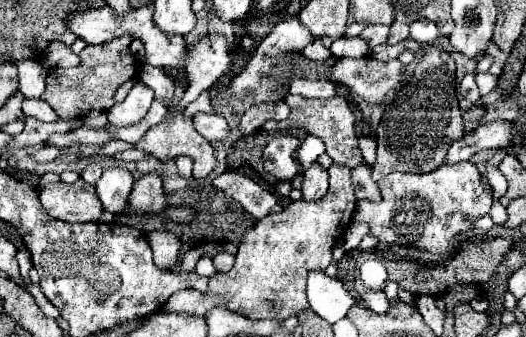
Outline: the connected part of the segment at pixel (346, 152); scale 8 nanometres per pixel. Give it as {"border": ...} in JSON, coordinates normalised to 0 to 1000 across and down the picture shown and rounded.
{"border":[[[548,279],[540,291],[540,303],[551,315],[551,344],[536,362],[510,356],[502,368],[506,392],[544,386],[544,380],[578,380],[586,398],[597,398],[597,404],[616,415],[620,457],[635,475],[635,487],[654,487],[662,499],[677,499],[688,487],[688,463],[684,463],[684,439],[681,439],[681,404],[673,392],[673,338],[650,285],[635,285],[624,297],[586,297],[586,291]]]}

